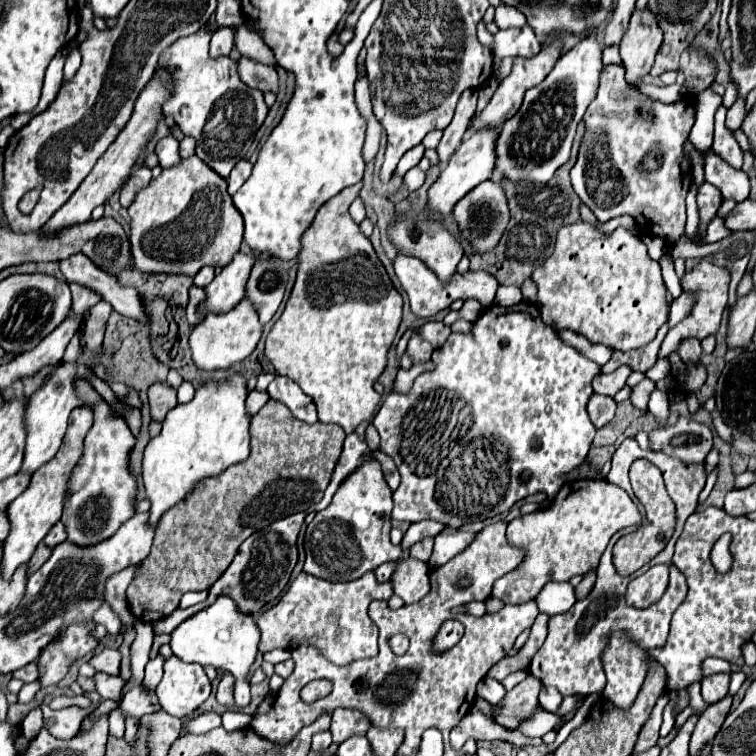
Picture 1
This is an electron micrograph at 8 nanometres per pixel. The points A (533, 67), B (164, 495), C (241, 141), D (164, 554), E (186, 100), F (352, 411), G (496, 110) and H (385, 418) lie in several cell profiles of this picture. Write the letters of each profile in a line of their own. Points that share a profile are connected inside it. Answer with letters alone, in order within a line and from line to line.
A G
B
C E
D
F
H

